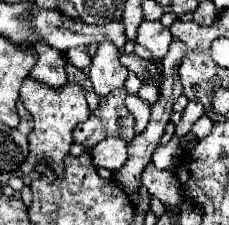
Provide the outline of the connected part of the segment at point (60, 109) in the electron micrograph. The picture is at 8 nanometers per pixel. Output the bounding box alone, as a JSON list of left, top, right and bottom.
[16,77,90,177]

